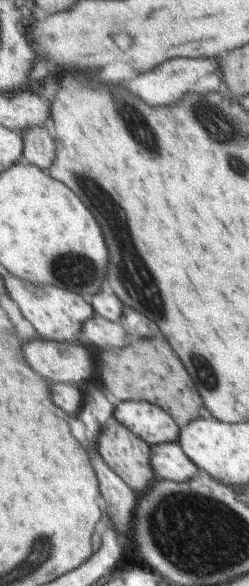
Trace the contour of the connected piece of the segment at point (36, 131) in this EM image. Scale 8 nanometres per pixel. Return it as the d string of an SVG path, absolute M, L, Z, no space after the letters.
M30 126L22 131L25 143L22 161L34 164L48 172L55 160L55 139L45 126Z

